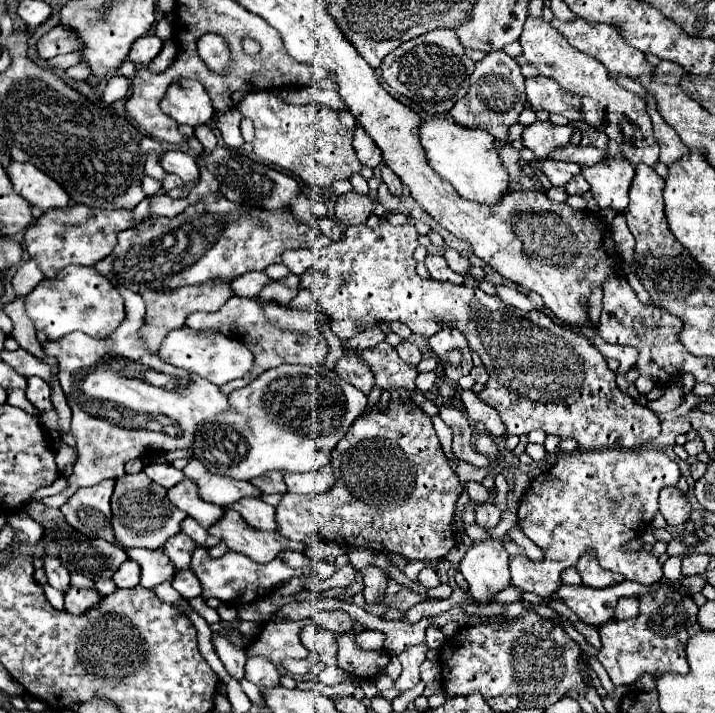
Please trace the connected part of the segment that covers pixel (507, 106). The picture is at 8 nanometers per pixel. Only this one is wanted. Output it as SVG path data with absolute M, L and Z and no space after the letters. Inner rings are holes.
M494 51L488 53L486 59L476 63L474 73L470 75L470 89L464 99L460 99L450 115L456 123L464 127L474 127L474 129L486 129L490 135L496 137L498 149L508 143L508 131L512 125L518 123L518 117L524 109L526 101L526 91L524 91L524 75L520 73L520 65L508 57L504 51Z

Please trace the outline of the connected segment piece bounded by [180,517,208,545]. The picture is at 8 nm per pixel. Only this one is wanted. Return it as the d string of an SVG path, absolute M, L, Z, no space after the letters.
M186 517L180 525L182 525L182 533L186 533L188 537L192 537L198 545L206 545L208 531L206 531L198 521L194 521L192 517Z

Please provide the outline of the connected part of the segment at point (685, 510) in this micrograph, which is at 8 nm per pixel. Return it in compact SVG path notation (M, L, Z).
M664 487L660 491L660 513L666 517L668 525L678 527L690 519L690 503L678 487Z

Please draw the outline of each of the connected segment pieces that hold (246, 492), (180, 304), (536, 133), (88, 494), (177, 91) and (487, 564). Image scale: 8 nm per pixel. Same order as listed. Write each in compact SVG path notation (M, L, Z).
M190 459L188 465L182 469L182 473L192 483L196 483L200 497L208 503L226 507L242 497L260 497L260 491L254 485L250 485L246 481L236 481L230 477L220 477L220 475L208 473L208 469L204 469L204 463L196 461L196 459Z
M204 283L204 285L192 285L192 287L178 287L164 292L143 291L140 293L146 305L145 326L141 327L139 337L148 345L148 350L156 353L167 335L168 331L178 329L184 325L184 319L194 311L216 311L220 309L230 297L232 291L226 283Z
M536 121L534 125L526 127L522 133L524 147L532 149L538 159L550 159L556 149L562 149L570 143L572 127L568 125L554 125L550 121Z
M106 479L92 487L82 487L72 495L66 505L60 507L68 525L84 533L86 537L104 537L104 541L116 545L112 533L112 513L110 513L110 495L114 491L114 479Z
M192 79L174 81L164 93L160 109L178 125L190 127L208 125L214 115L214 107L206 89L200 85L200 81Z
M486 539L486 541L474 541L464 559L460 561L460 573L466 577L470 589L468 593L478 601L478 603L486 603L486 601L492 601L492 597L506 589L510 585L510 569L508 569L508 561L510 561L510 555L506 553L506 549L502 547L502 541L498 539Z

